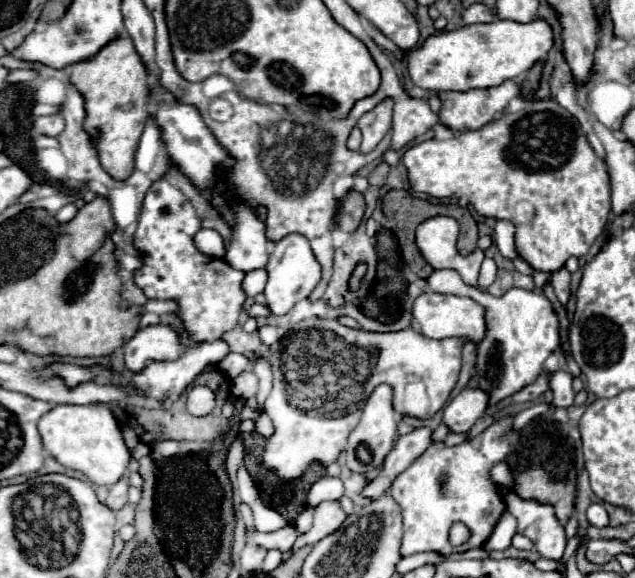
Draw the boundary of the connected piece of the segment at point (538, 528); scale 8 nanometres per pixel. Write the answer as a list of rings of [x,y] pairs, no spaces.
[[[508,491],[504,495],[508,513],[518,519],[518,533],[532,539],[536,551],[546,559],[560,559],[566,549],[566,531],[558,521],[552,505],[542,505],[534,499],[522,499]]]

